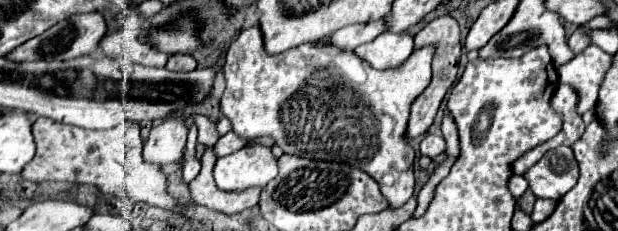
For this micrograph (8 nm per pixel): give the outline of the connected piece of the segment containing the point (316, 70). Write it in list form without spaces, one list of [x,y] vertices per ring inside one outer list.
[[[256,24],[242,30],[226,52],[226,90],[222,94],[220,108],[222,114],[232,122],[232,128],[238,136],[272,136],[286,154],[350,162],[350,166],[362,168],[380,184],[380,190],[388,198],[390,206],[398,208],[414,194],[416,152],[410,146],[410,140],[406,140],[406,124],[410,116],[410,104],[430,84],[432,56],[434,46],[424,46],[396,70],[374,70],[352,50],[330,48],[326,40],[320,40],[316,44],[300,44],[298,48],[286,50],[278,56],[270,56],[264,50],[262,30]]]

